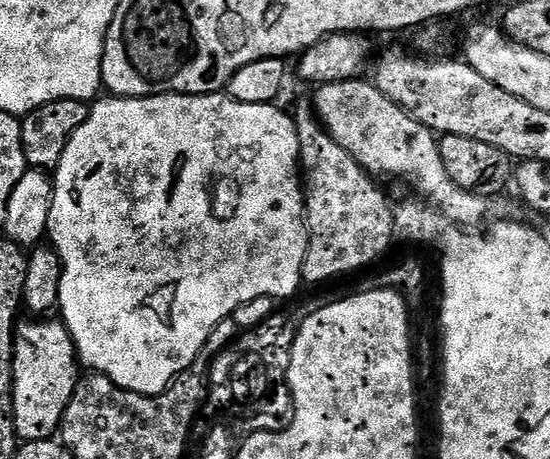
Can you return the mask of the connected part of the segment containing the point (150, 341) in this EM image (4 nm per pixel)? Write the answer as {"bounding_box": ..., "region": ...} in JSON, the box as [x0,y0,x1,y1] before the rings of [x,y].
{"bounding_box":[48,93,310,395],"region":[[[215,93],[213,95],[149,95],[143,99],[124,99],[121,97],[102,97],[91,106],[88,121],[72,133],[64,153],[60,157],[56,170],[53,172],[54,180],[54,200],[50,210],[50,225],[48,228],[48,239],[52,244],[54,251],[60,257],[62,262],[62,280],[60,281],[60,297],[58,298],[58,307],[61,322],[66,324],[70,330],[70,335],[74,338],[74,344],[78,350],[78,357],[83,368],[99,375],[106,375],[117,387],[124,388],[125,391],[140,393],[141,395],[159,395],[165,391],[183,371],[187,371],[196,361],[200,349],[204,349],[204,341],[220,325],[220,321],[231,318],[240,305],[248,301],[256,301],[256,297],[269,297],[275,301],[281,299],[290,299],[298,291],[298,286],[303,286],[302,266],[306,260],[306,250],[310,240],[310,232],[306,226],[306,200],[304,198],[304,183],[300,178],[300,160],[298,157],[298,130],[294,124],[293,118],[289,114],[278,108],[274,103],[265,103],[264,105],[244,105],[240,101],[230,98],[225,93]]]}

